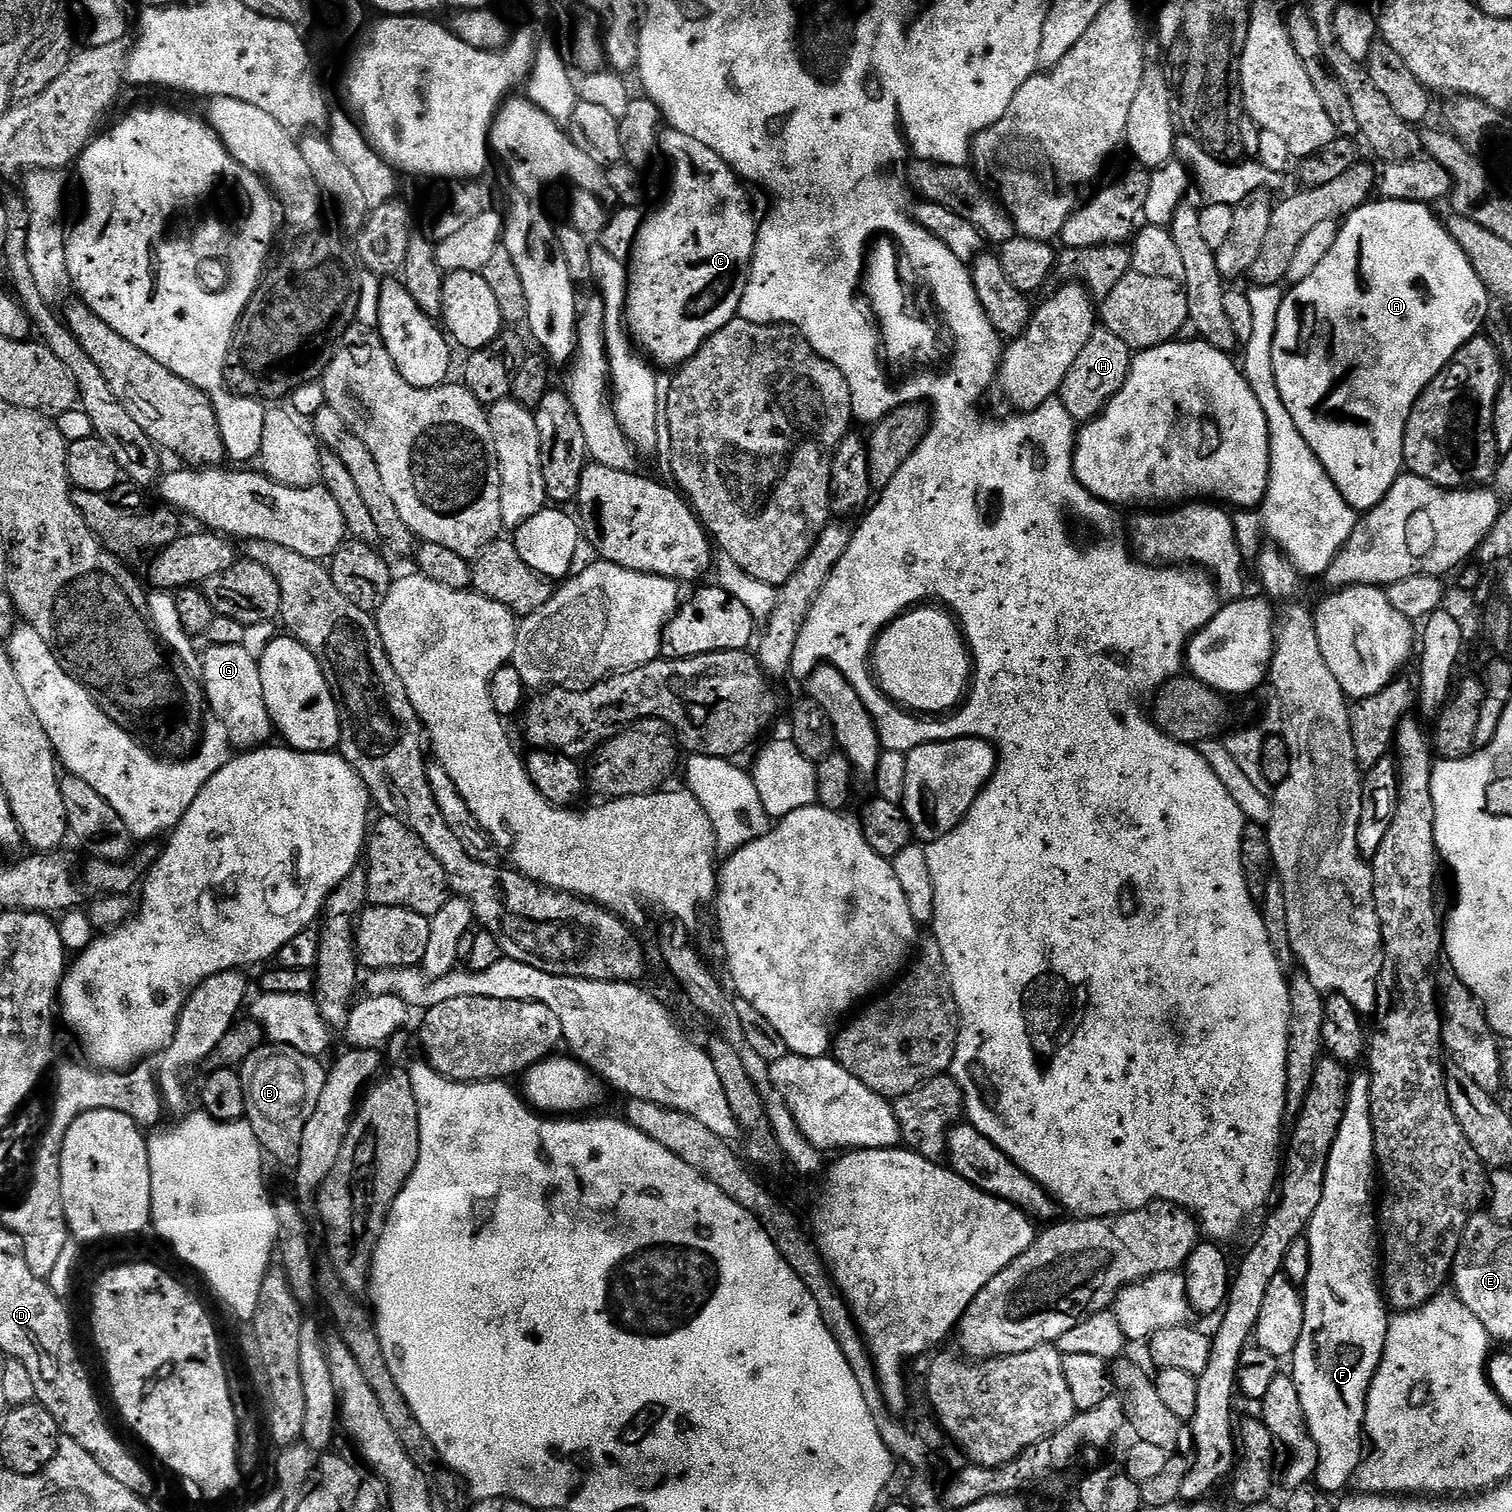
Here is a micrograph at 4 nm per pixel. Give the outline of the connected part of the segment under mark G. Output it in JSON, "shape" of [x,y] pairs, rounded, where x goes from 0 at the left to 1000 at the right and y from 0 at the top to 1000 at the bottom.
{"shape":[[[141,426],[137,430],[138,431],[136,431],[134,434],[134,454],[140,473],[151,481],[154,495],[169,496],[177,493],[181,482],[173,459],[170,435],[166,434],[161,426]]]}

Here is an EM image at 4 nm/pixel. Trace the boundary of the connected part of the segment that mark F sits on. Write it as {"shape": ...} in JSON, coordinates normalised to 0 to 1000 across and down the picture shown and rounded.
{"shape":[[[904,708],[894,712],[892,718],[892,728],[888,737],[888,745],[882,753],[880,766],[877,769],[877,782],[874,784],[874,795],[869,800],[869,806],[865,809],[864,818],[866,827],[866,844],[861,850],[862,858],[862,874],[861,885],[854,894],[853,909],[858,917],[861,925],[861,933],[866,948],[872,956],[872,972],[869,977],[870,983],[879,988],[888,987],[891,981],[895,981],[898,970],[903,963],[902,936],[905,920],[909,909],[914,901],[914,896],[918,884],[919,866],[917,857],[911,846],[911,834],[914,831],[914,823],[911,819],[911,796],[907,794],[907,785],[911,783],[911,768],[909,745],[906,737],[906,716]]]}

